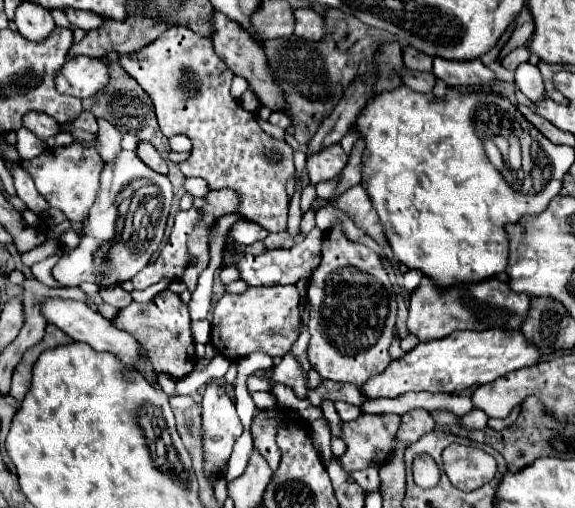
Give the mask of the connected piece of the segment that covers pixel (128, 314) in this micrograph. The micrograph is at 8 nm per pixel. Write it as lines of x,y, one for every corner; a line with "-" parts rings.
163,290
147,304
131,302
127,308
119,310
119,314
113,318
113,324
119,330
131,332
131,336
135,336
135,340
141,342
141,346
147,350
153,362
155,372
165,372
167,376
179,380
195,368
197,356
195,356
195,342
189,328
191,318
179,294
173,294
171,290

